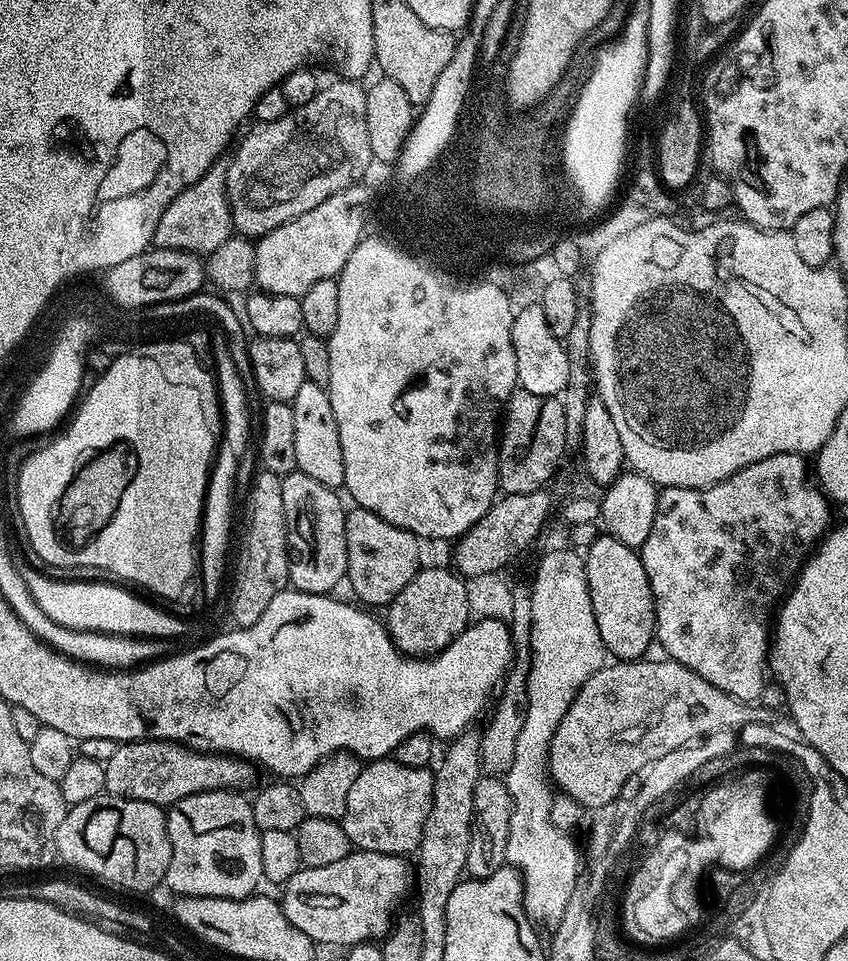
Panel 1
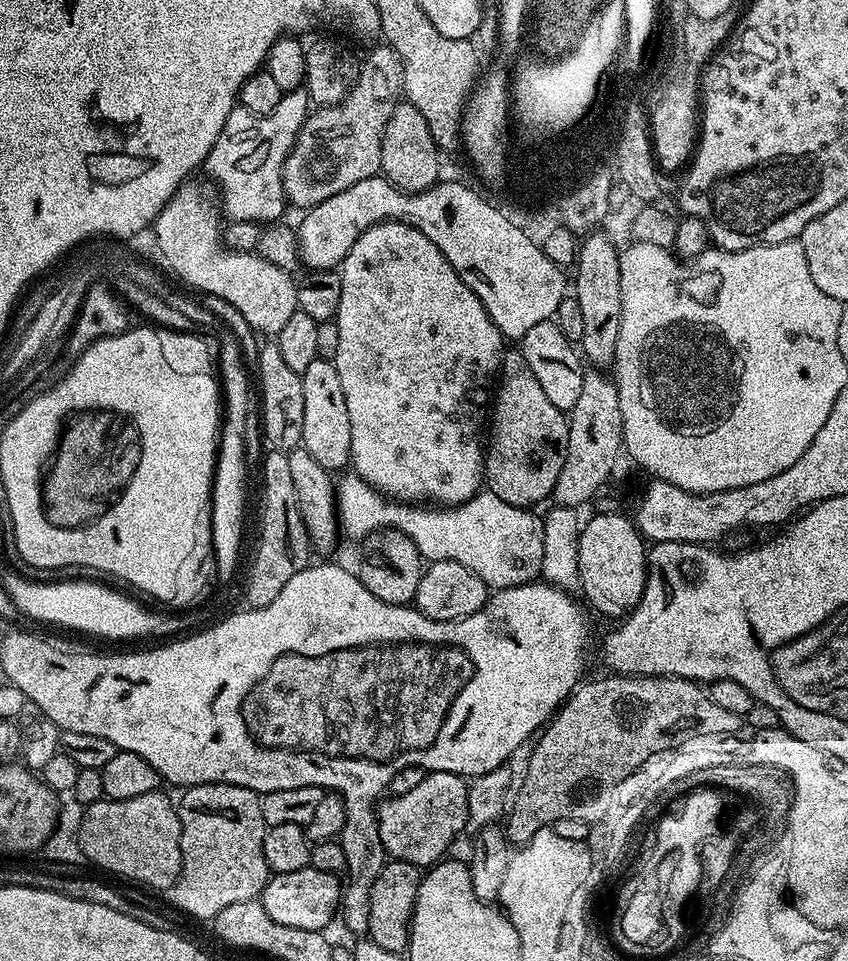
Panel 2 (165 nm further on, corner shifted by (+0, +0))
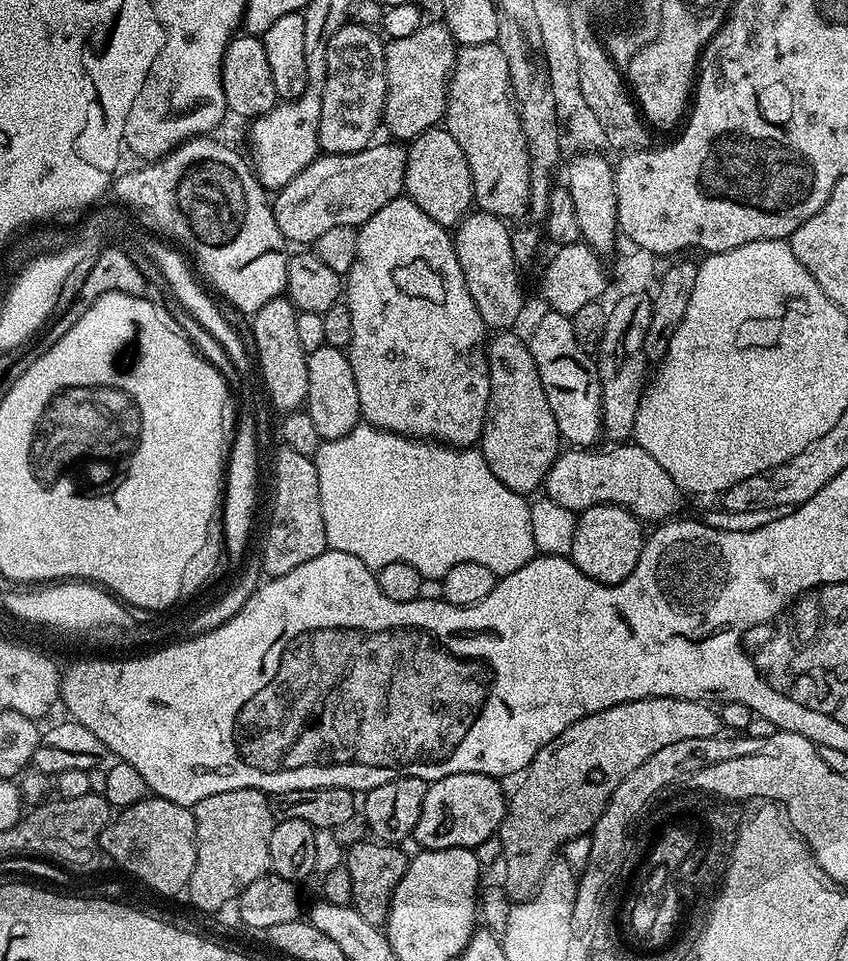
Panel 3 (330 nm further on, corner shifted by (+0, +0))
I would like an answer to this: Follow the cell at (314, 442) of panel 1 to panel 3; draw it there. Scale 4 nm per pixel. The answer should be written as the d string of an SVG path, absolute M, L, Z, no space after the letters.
M323 344L318 350L308 353L308 398L306 410L318 429L321 441L337 440L348 436L361 423L358 402L358 382L354 382L354 370L343 348Z

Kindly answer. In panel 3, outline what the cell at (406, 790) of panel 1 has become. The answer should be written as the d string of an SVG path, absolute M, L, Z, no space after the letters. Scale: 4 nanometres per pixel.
M450 774L429 783L422 802L422 814L418 814L414 840L420 843L421 849L429 852L447 848L474 849L499 833L500 824L507 813L506 788L497 777Z

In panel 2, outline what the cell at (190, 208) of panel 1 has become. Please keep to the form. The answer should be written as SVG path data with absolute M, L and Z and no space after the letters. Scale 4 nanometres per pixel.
M304 90L284 93L278 106L268 116L255 116L250 110L239 106L233 108L226 118L226 126L222 126L222 134L218 134L218 142L210 150L206 161L207 175L218 182L218 196L222 201L222 212L229 221L252 222L261 226L269 222L276 222L286 209L284 194L284 163L294 142L308 121L310 115L310 101L308 93Z

